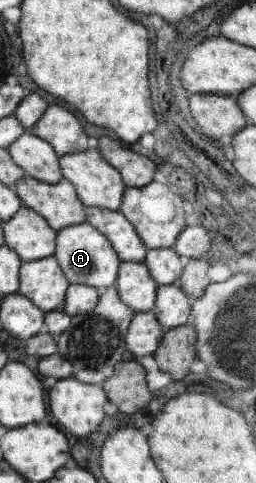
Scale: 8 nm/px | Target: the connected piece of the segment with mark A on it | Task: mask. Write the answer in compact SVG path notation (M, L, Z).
M85 221L56 231L53 256L69 284L84 284L99 291L114 285L121 262L104 235Z

